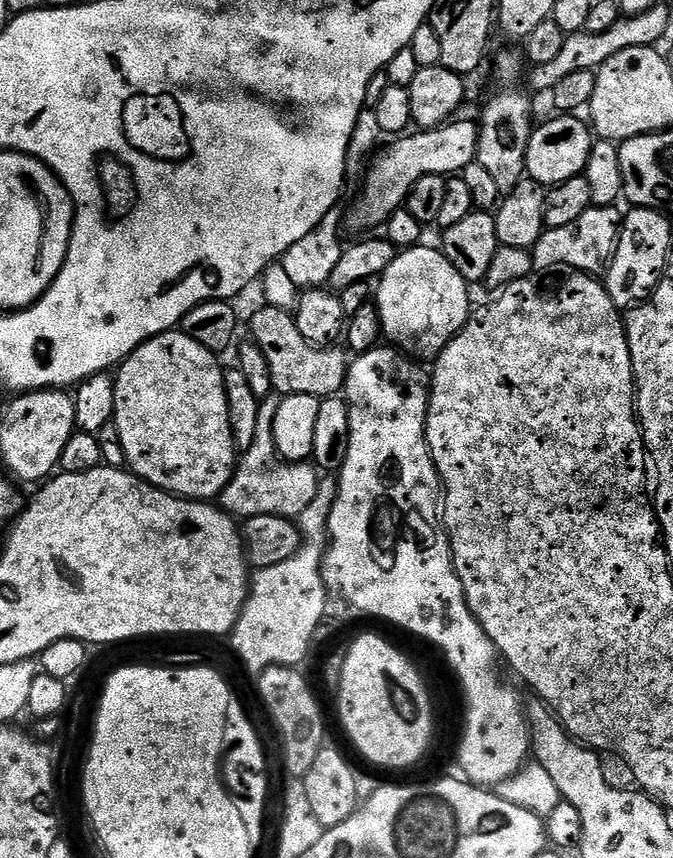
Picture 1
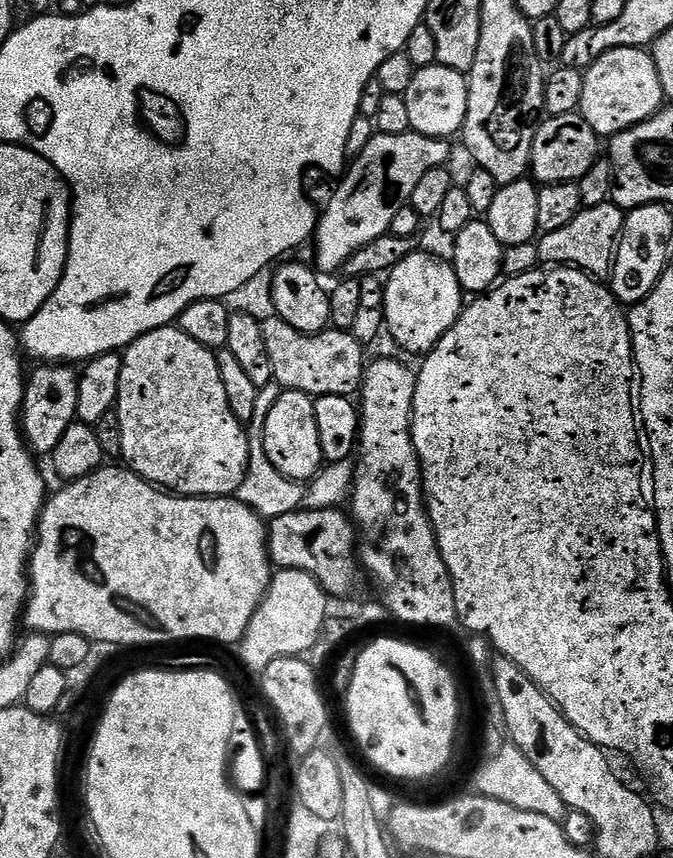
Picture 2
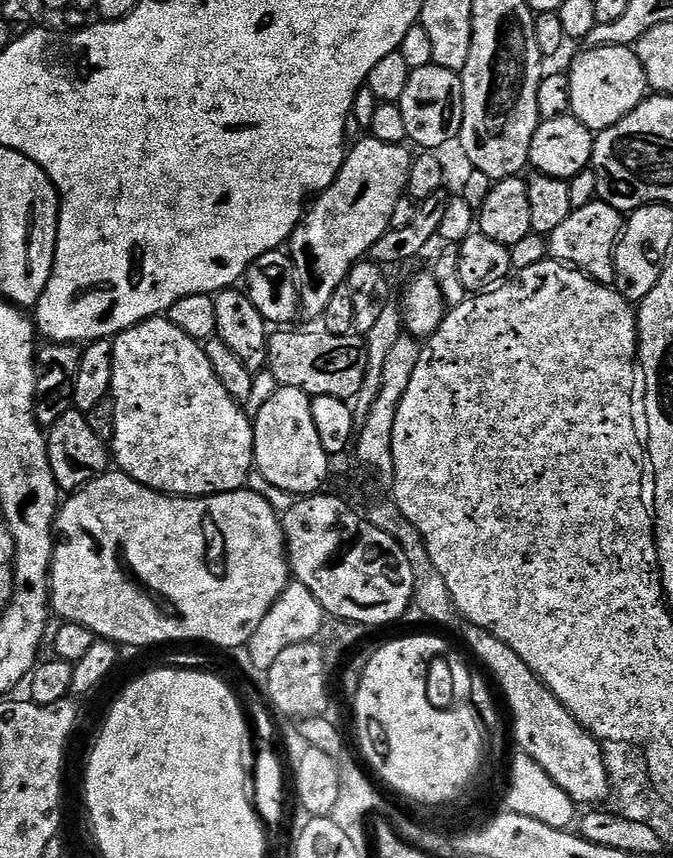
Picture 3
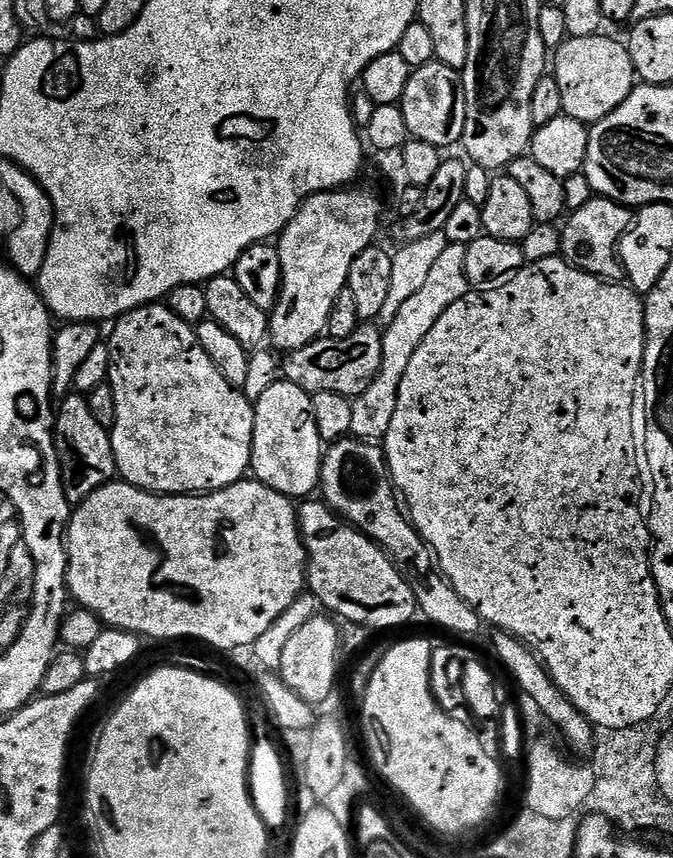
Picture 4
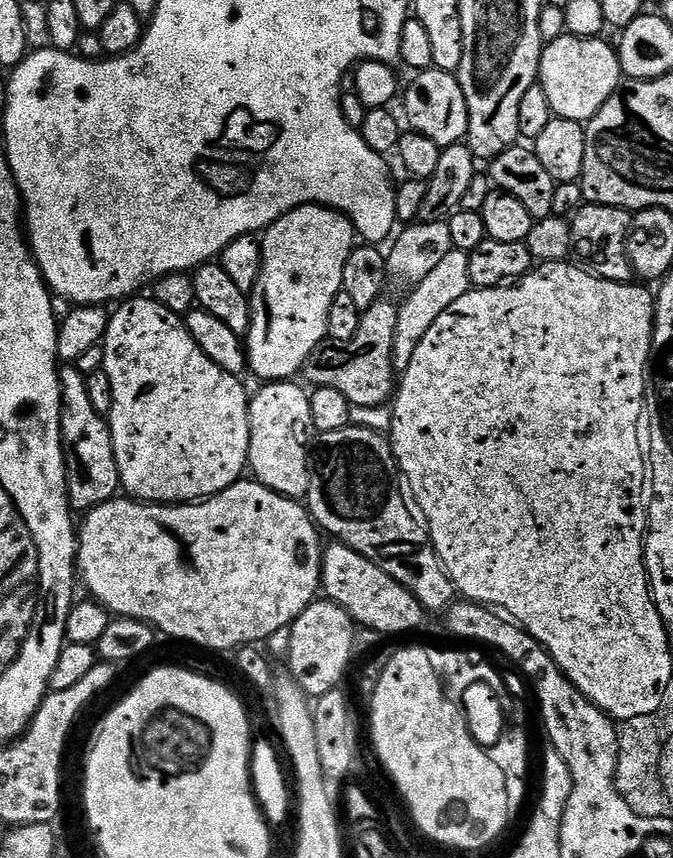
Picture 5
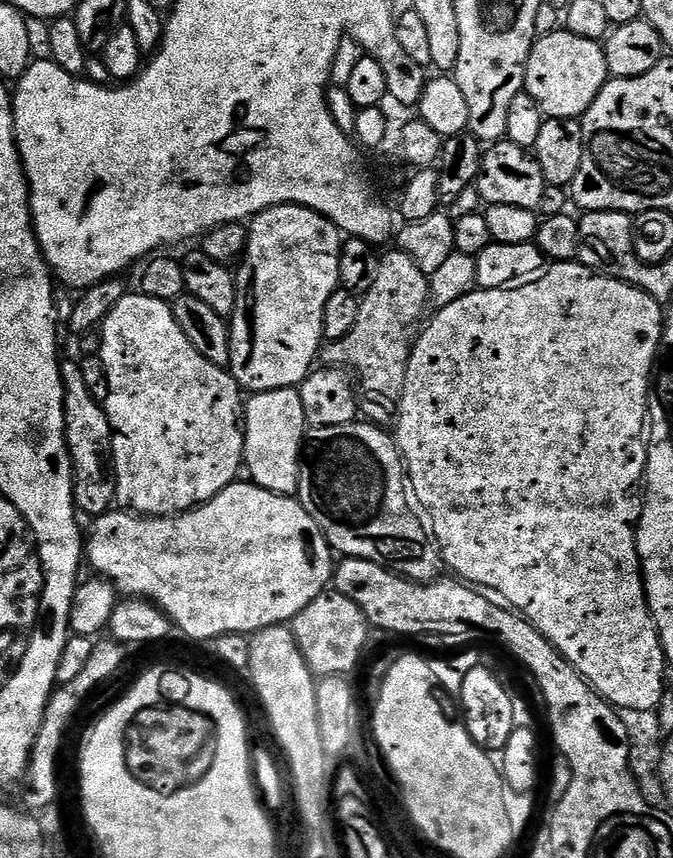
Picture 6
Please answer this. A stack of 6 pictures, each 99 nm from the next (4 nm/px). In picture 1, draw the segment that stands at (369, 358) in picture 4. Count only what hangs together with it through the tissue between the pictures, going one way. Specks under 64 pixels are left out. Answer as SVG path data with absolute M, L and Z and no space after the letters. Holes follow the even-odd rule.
M267 306L254 315L250 329L250 338L266 354L266 362L270 362L272 387L282 397L310 394L327 398L343 389L348 377L349 353L340 346L317 348L315 344L307 344L302 334L298 334L296 317L291 311Z

